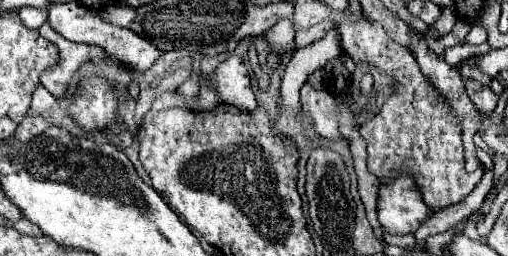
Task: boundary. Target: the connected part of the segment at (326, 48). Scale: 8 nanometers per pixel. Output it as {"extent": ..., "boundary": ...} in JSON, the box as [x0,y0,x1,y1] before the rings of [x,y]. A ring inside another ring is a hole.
{"extent":[281,27,343,115],"boundary":[[[331,27],[323,39],[313,41],[303,49],[297,49],[285,67],[285,75],[281,77],[281,107],[291,115],[301,113],[299,105],[301,85],[313,71],[323,69],[329,61],[337,59],[341,51],[343,51],[341,37],[335,27]]]}

